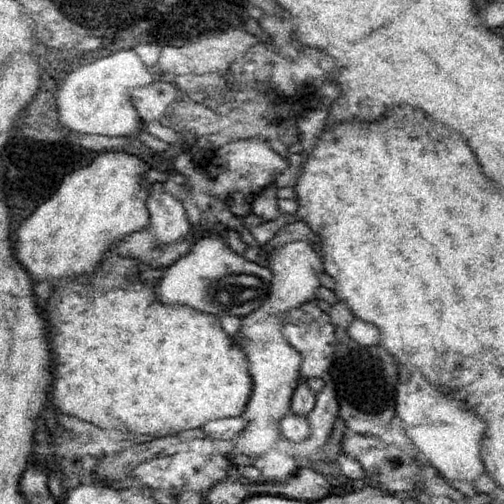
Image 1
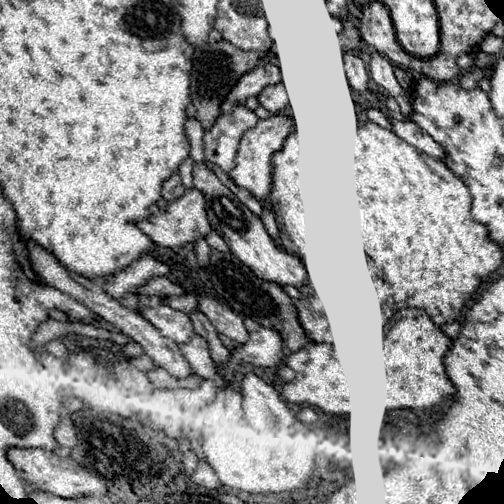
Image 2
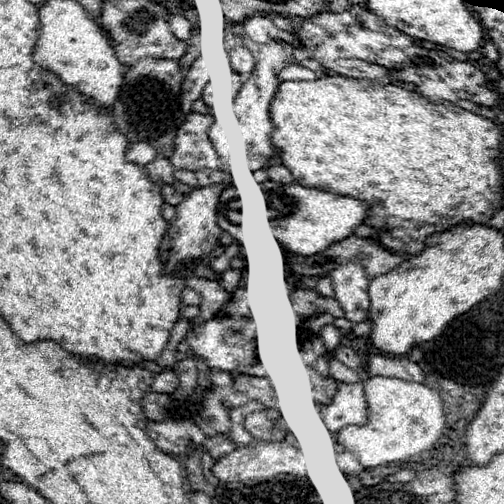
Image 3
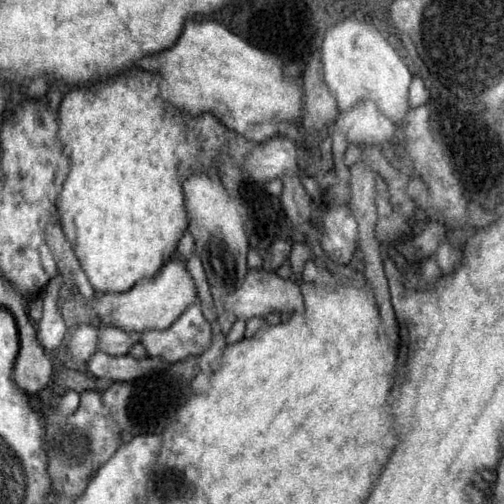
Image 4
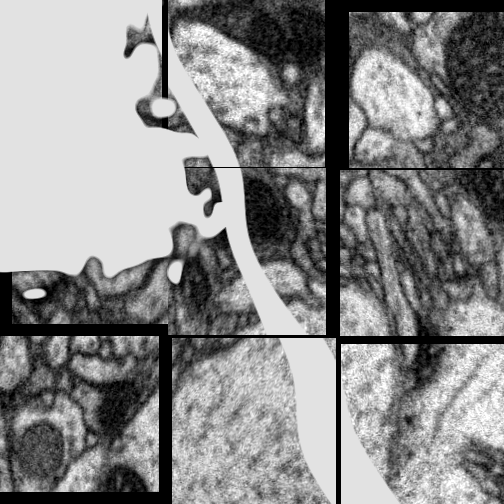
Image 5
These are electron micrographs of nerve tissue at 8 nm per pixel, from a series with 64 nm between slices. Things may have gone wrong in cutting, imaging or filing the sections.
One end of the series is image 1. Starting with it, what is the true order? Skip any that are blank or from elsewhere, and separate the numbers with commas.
1, 3, 4, 2, 5

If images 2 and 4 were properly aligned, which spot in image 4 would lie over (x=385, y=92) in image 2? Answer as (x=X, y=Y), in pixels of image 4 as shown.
(x=63, y=309)

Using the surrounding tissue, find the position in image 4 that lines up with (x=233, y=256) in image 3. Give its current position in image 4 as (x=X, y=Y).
(x=262, y=248)

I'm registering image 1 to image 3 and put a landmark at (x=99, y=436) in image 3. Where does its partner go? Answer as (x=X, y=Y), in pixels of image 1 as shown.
(x=376, y=47)

